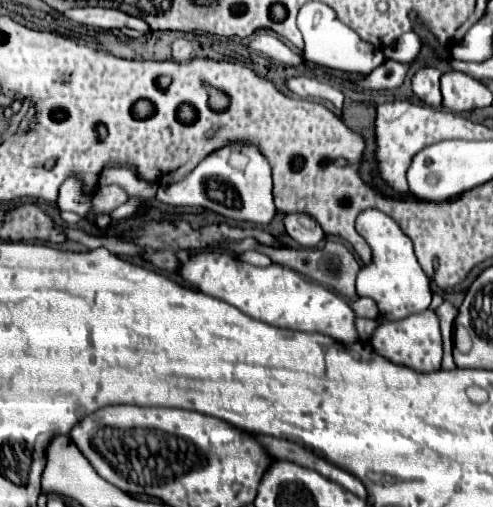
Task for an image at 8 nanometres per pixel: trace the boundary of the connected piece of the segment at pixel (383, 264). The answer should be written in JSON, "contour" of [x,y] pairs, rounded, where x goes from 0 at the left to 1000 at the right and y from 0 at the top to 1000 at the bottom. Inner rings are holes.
{"contour":[[[736,414],[724,430],[724,458],[753,481],[757,517],[736,525],[724,544],[724,580],[757,588],[769,607],[765,631],[722,627],[720,643],[728,651],[732,671],[753,667],[765,635],[777,631],[813,631],[830,619],[850,617],[870,607],[876,594],[872,552],[858,536],[840,501],[834,471],[817,462],[817,454],[777,418]],[[813,607],[813,619],[805,619]]]}

